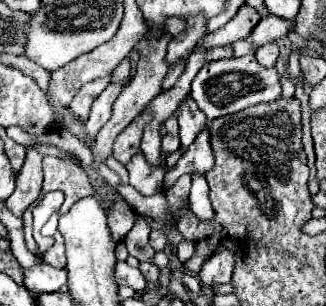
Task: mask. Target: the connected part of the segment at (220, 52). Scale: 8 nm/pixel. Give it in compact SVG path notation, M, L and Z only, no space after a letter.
M231 44L227 46L217 46L217 48L209 48L205 54L205 64L213 62L213 60L223 60L223 58L233 58L233 48Z

